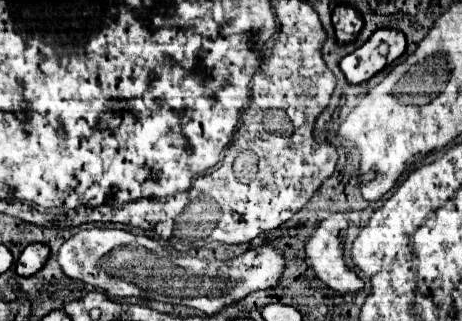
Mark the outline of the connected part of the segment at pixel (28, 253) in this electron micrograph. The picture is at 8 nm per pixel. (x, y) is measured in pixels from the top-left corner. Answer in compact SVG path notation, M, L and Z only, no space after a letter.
M30 244L24 248L20 260L16 262L16 272L18 276L32 276L36 274L48 260L50 248L46 244Z

